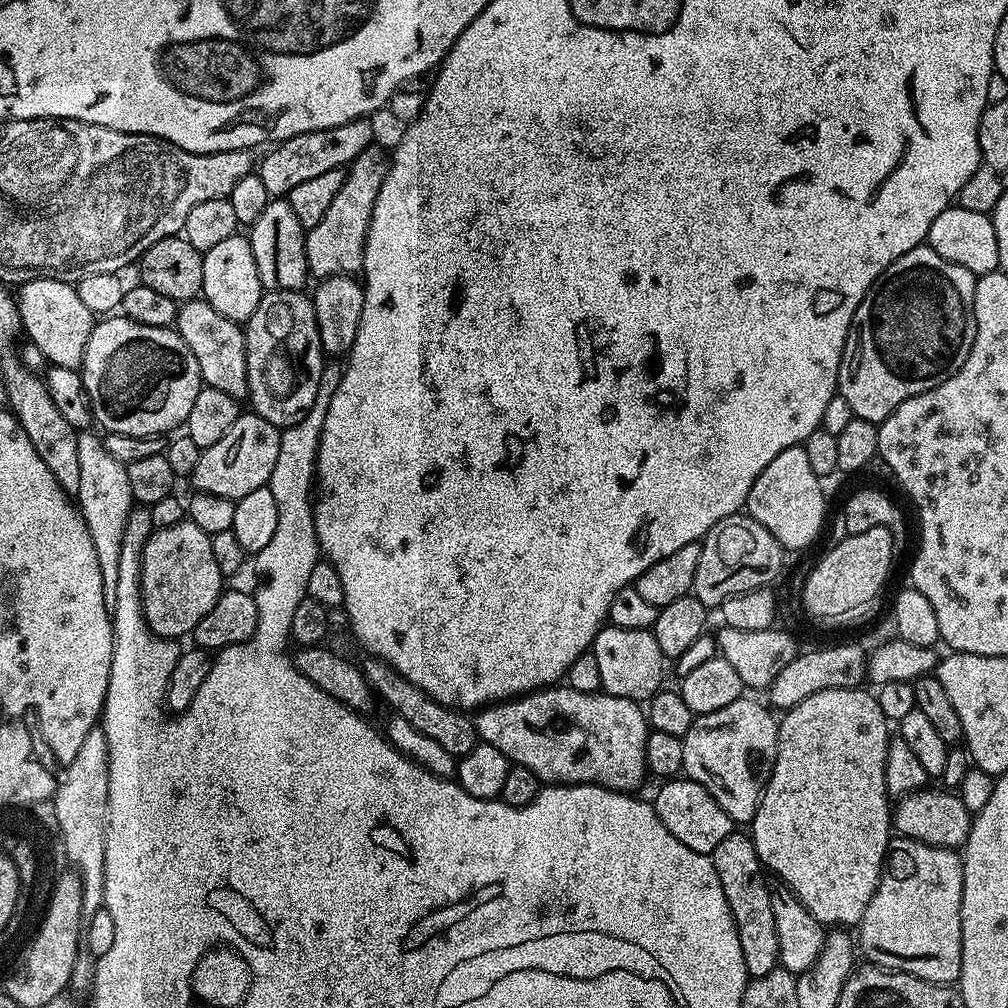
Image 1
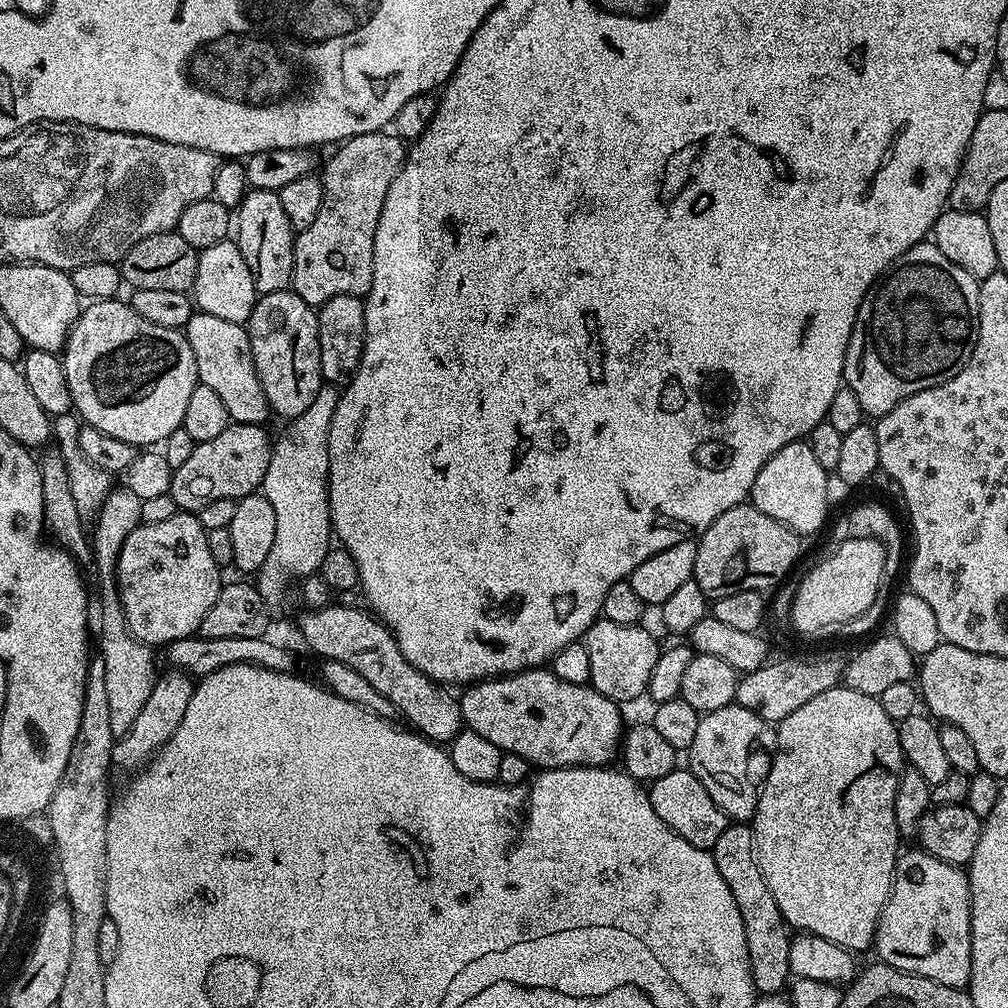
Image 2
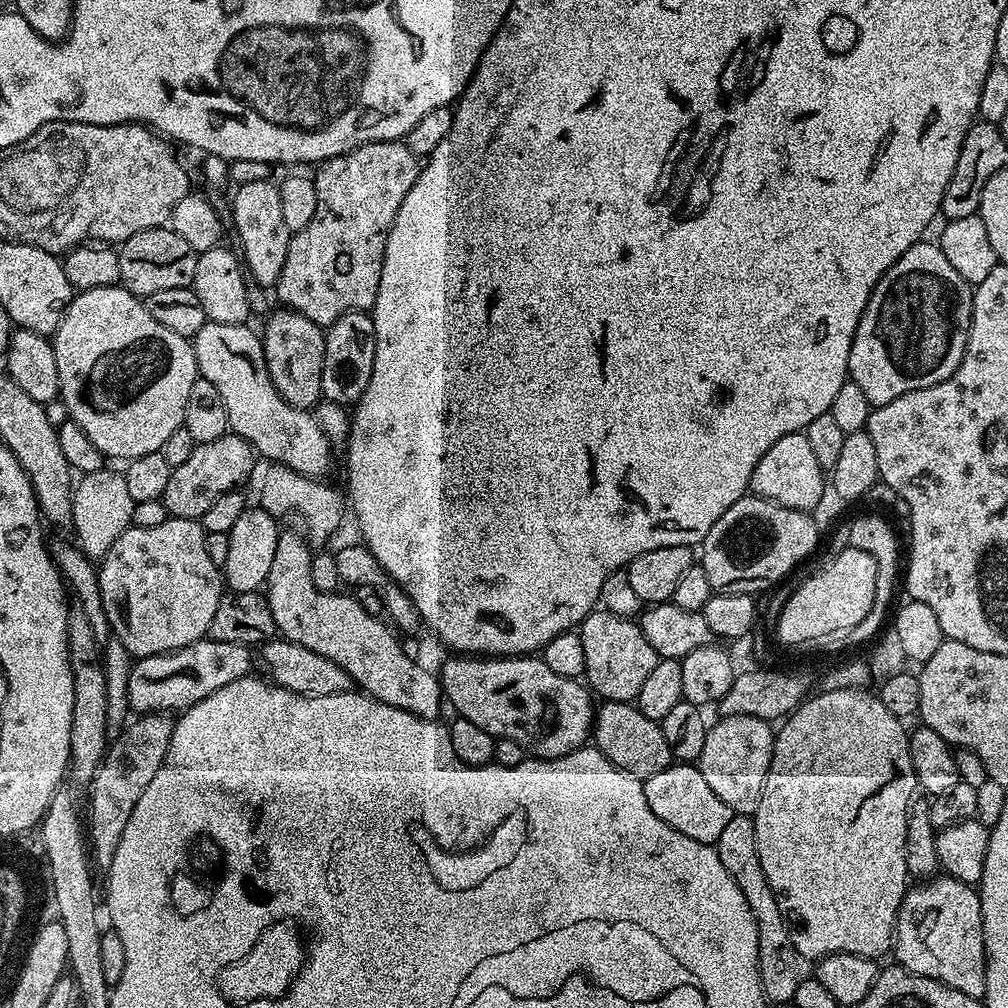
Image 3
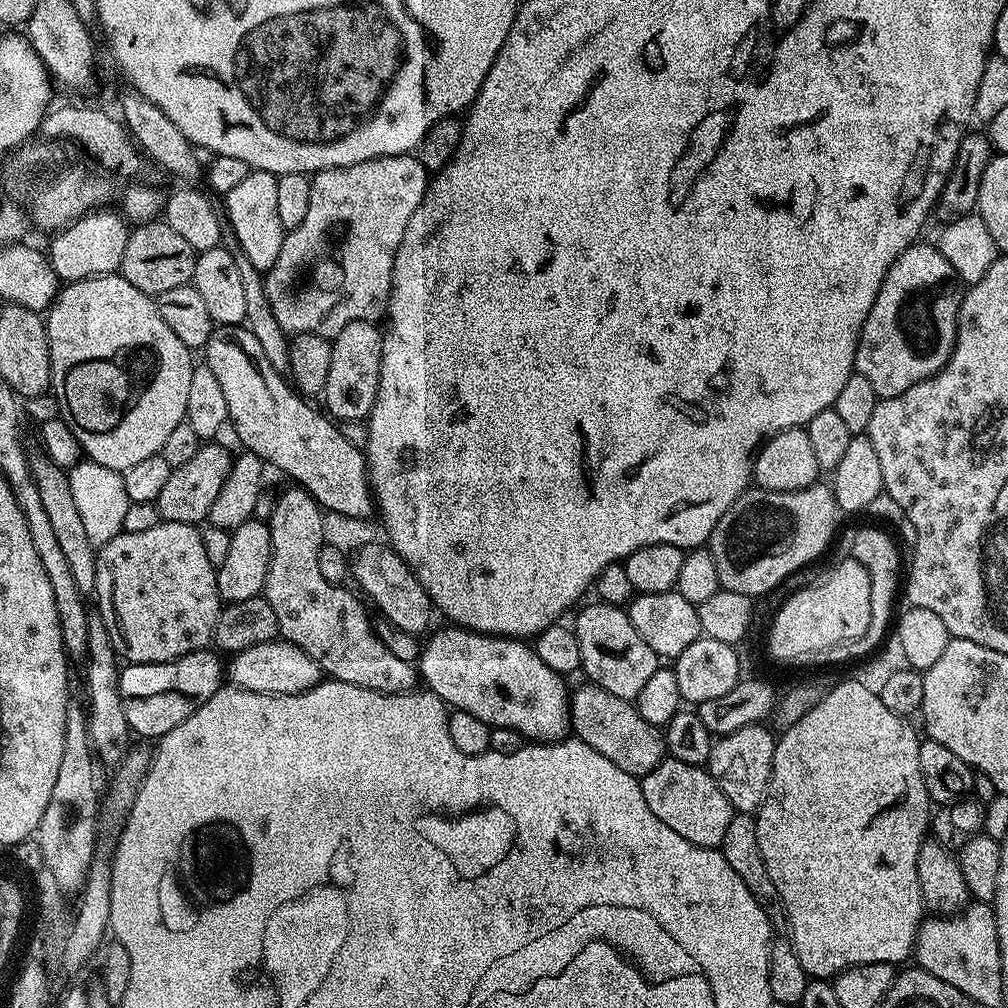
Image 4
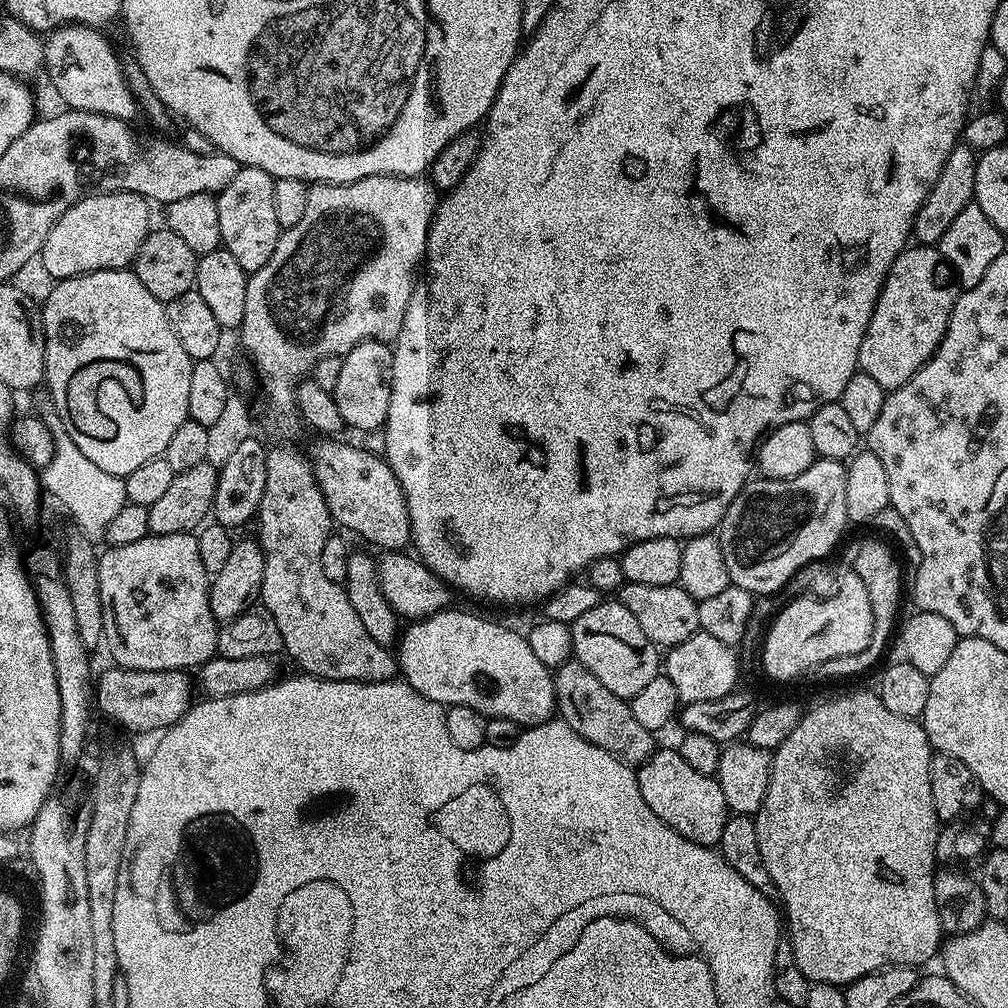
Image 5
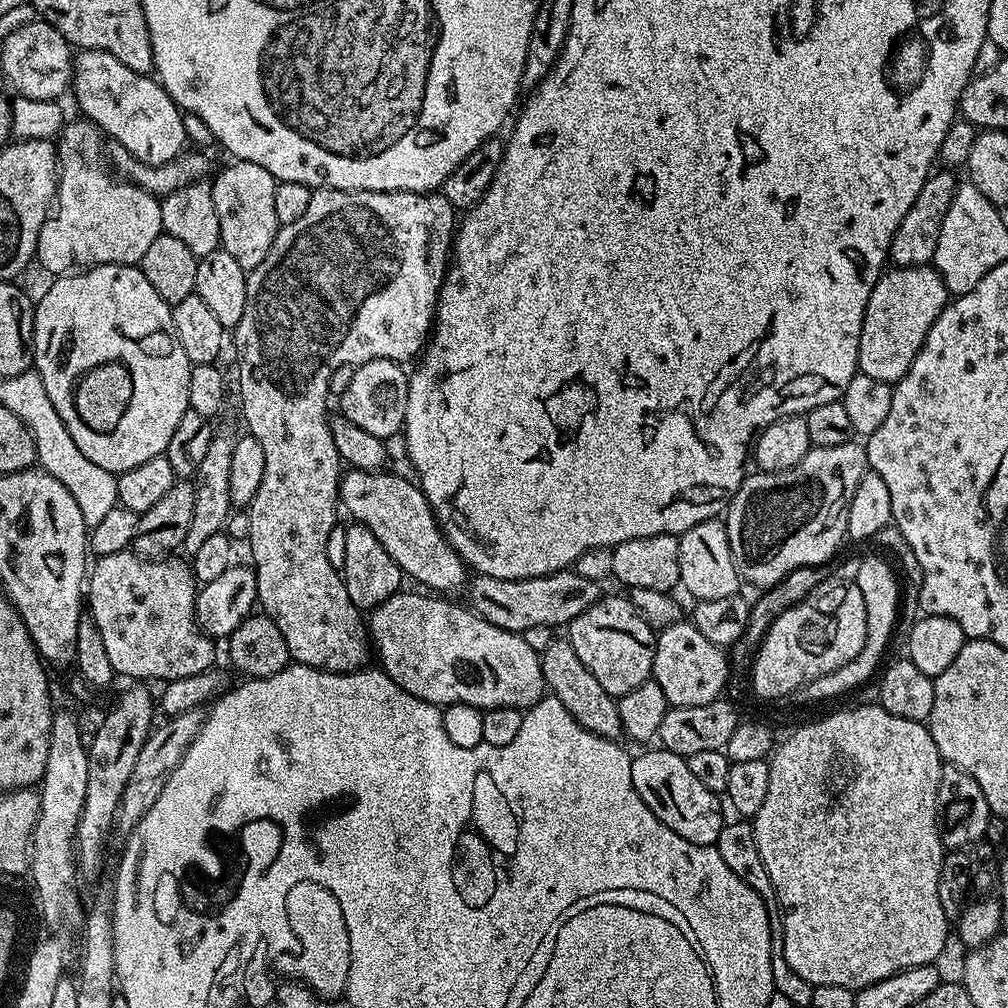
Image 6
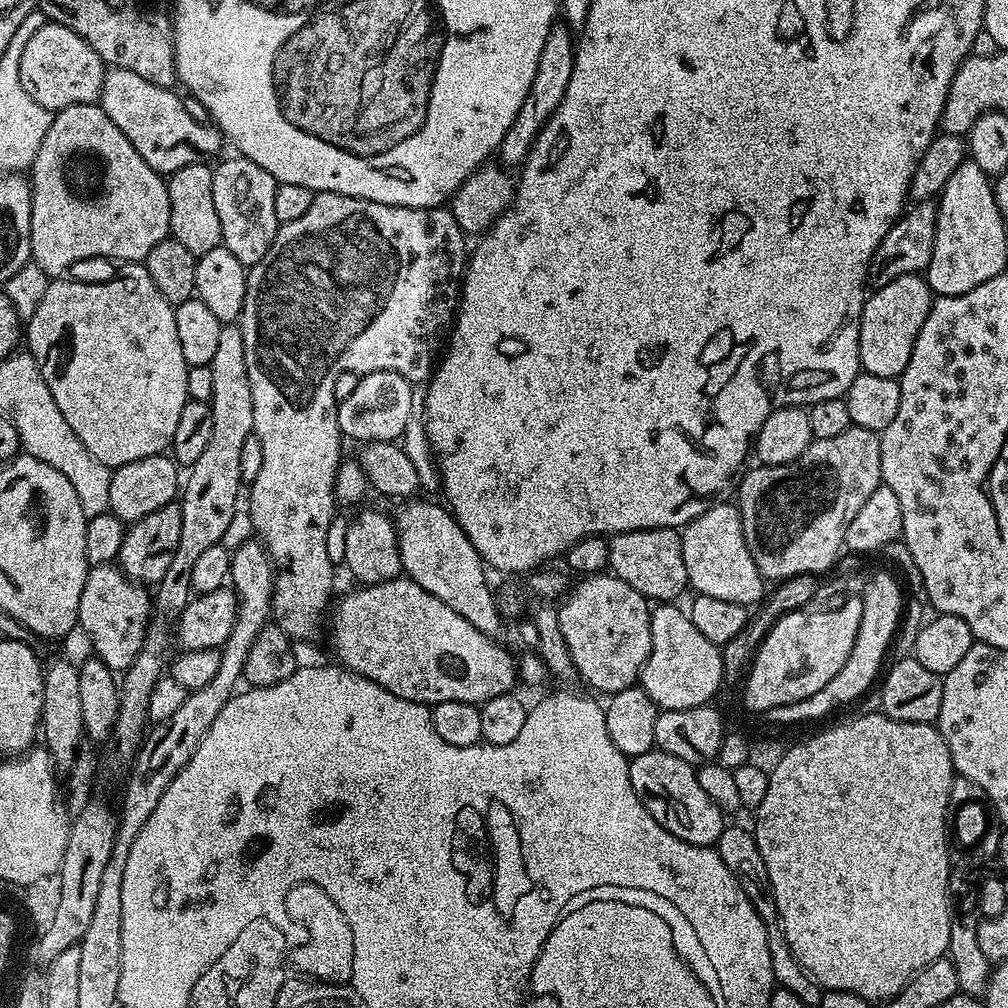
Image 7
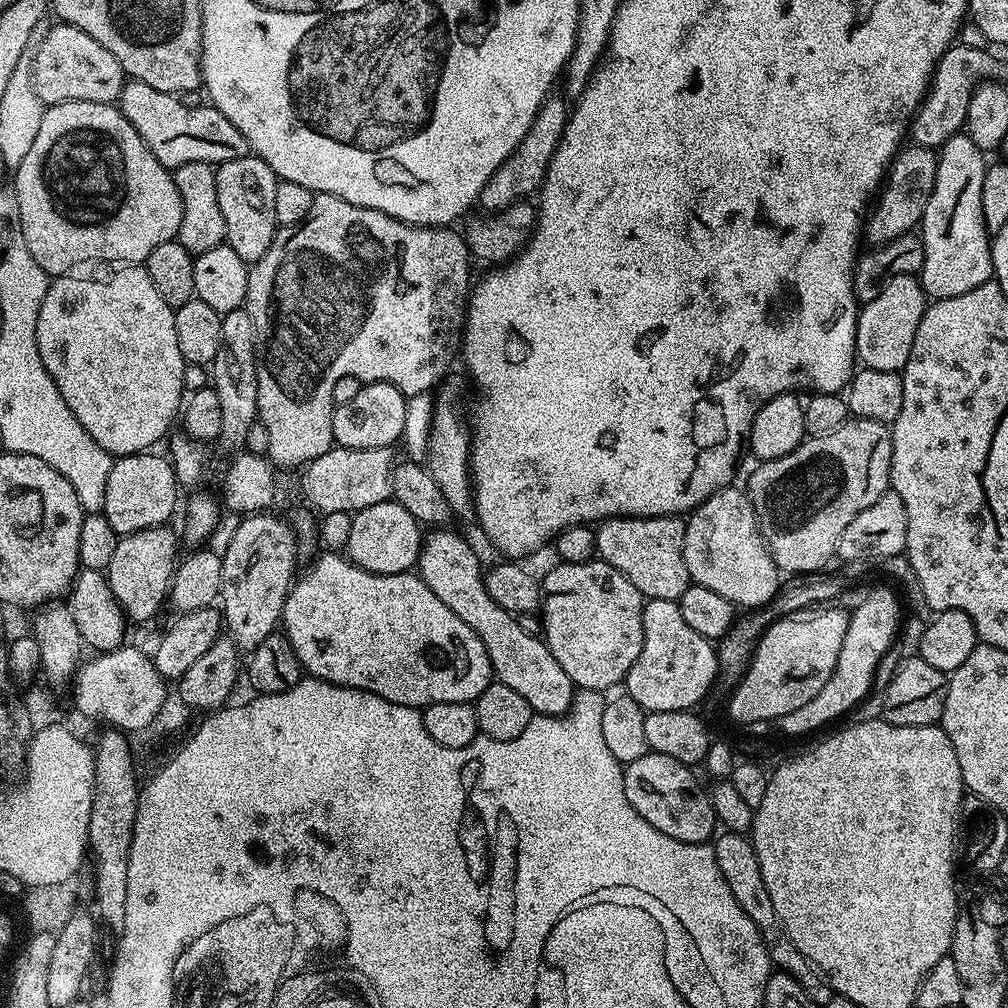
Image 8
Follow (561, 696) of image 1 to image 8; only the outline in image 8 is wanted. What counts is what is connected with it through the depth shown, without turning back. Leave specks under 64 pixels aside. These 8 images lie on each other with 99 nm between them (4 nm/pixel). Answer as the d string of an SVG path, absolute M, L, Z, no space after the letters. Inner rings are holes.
M328 550L323 554L325 556L318 557L316 564L310 565L305 572L303 569L295 577L284 603L284 615L282 617L283 635L288 637L301 669L309 677L317 680L328 680L331 684L338 686L373 692L390 702L398 702L419 709L438 702L462 702L463 704L474 702L488 689L488 685L493 683L492 663L486 654L486 646L482 646L478 634L474 634L474 630L470 630L470 626L466 626L466 622L462 622L462 618L458 618L458 614L454 614L454 610L450 610L450 606L442 606L438 594L434 594L434 590L430 590L430 586L426 586L426 582L421 580L419 575L413 574L411 571L392 573L389 576L382 573L367 572L367 570L353 564L347 555L341 554L339 551Z

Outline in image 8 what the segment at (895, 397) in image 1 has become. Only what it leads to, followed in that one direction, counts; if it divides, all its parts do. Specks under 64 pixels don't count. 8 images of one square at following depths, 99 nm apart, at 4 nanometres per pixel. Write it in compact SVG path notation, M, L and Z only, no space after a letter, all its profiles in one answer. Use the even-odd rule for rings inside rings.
M915 275L895 276L880 288L874 302L863 305L856 317L856 355L865 368L900 372L910 358L914 334L926 307L924 288Z

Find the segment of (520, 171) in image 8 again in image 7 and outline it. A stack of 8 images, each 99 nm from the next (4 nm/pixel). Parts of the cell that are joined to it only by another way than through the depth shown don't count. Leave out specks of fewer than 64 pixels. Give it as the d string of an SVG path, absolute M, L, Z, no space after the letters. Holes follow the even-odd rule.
M563 22L553 24L550 32L546 34L546 42L542 45L542 54L538 57L538 70L534 70L534 82L530 82L526 102L522 102L522 110L518 110L518 118L510 122L510 130L506 130L498 149L499 163L505 169L512 170L512 167L515 169L523 165L529 150L532 149L532 143L536 141L536 135L562 102L566 94L566 86L570 86L570 74L574 74L575 57L573 29Z

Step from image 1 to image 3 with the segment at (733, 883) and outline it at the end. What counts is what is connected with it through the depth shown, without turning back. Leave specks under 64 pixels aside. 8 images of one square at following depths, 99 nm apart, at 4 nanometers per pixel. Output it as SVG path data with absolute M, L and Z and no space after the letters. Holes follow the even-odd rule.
M733 814L714 847L730 878L738 882L738 890L742 890L758 922L758 970L765 1001L769 1005L791 1005L794 994L798 994L798 986L802 986L806 979L806 964L794 946L792 933L784 921L774 890L770 890L770 882L766 882L766 874L762 874L762 862L758 862L758 842L754 838L753 817Z

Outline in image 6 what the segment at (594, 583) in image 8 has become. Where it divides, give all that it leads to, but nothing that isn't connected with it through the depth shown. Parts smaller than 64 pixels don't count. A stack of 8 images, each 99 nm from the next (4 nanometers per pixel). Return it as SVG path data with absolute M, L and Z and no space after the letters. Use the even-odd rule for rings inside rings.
M605 595L566 628L566 639L574 646L582 666L598 678L606 694L617 698L630 694L634 686L642 686L651 677L656 637L657 633L641 618L627 595Z

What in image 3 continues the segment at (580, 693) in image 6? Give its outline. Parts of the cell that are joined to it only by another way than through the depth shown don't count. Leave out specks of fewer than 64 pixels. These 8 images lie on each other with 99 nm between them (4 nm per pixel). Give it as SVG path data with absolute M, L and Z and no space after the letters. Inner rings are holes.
M604 700L595 709L592 722L591 739L594 746L614 766L618 766L626 774L634 774L639 780L654 778L654 774L662 774L672 763L672 751L666 742L666 734L662 734L657 721L646 718L635 703L623 700Z

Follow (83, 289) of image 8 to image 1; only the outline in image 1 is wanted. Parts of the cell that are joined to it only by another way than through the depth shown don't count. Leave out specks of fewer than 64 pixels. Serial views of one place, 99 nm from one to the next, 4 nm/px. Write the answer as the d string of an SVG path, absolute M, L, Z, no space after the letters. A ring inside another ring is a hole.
M108 314L103 318L97 319L95 323L92 325L92 329L90 330L90 338L86 342L86 350L84 351L84 357L82 358L82 362L79 366L79 374L82 378L82 382L84 383L84 389L86 390L86 394L88 395L88 401L92 403L92 419L95 421L97 425L101 424L101 429L104 432L117 432L118 434L138 434L139 436L158 436L161 434L171 433L173 430L171 428L176 428L185 423L188 419L188 415L190 414L190 406L194 406L194 398L198 398L198 394L200 393L202 387L202 381L200 378L200 371L198 370L198 358L194 358L194 354L190 354L190 346L186 346L186 342L182 342L182 338L180 335L176 333L172 328L159 328L158 326L142 326L138 322L134 322L130 318L126 318L123 314Z

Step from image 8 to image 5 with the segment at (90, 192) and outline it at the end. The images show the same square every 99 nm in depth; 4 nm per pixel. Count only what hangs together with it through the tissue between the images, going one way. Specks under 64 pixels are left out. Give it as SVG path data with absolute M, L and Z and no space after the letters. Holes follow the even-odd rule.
M102 192L85 194L76 203L68 207L54 222L50 234L46 234L46 242L40 248L39 263L44 263L44 268L53 277L53 281L68 280L71 276L81 276L87 272L98 270L114 270L115 268L128 268L135 261L142 242L148 237L152 216L148 213L149 201L138 194L129 192Z

